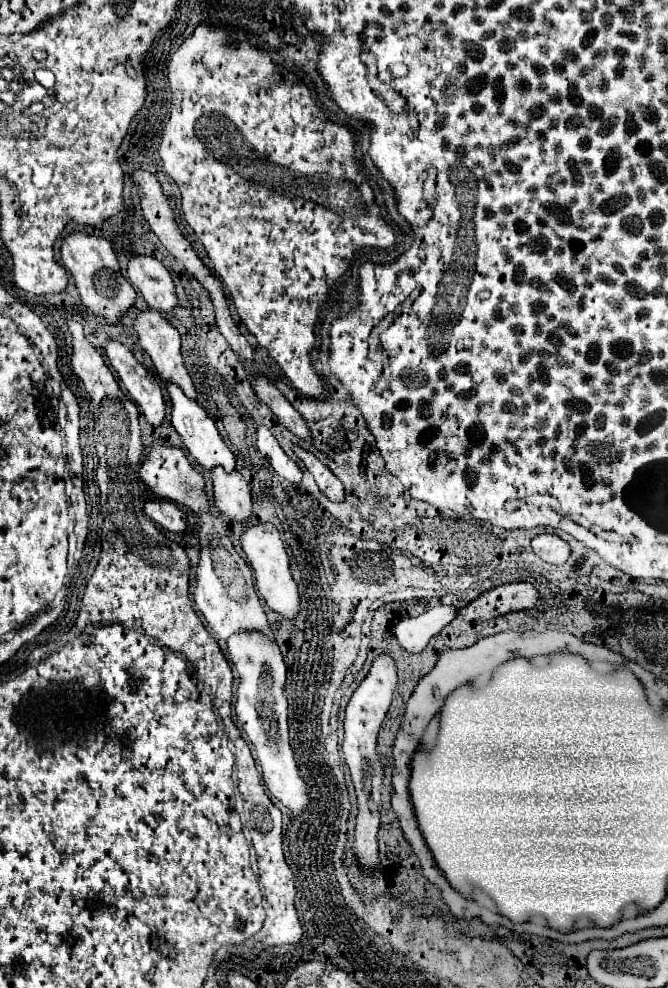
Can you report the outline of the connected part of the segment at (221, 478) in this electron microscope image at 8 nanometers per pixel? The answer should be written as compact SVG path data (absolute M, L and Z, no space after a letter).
M216 467L210 471L214 483L214 505L236 521L246 521L252 513L250 487L238 471L224 471L224 467Z

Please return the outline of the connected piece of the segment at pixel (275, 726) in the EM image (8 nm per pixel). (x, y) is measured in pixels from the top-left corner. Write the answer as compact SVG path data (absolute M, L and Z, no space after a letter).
M240 631L236 635L230 635L226 643L230 663L240 677L234 705L238 723L244 729L248 743L254 747L270 795L286 805L292 815L298 815L298 811L308 803L308 793L290 744L288 702L284 695L286 665L280 649L272 639L260 635L258 631Z

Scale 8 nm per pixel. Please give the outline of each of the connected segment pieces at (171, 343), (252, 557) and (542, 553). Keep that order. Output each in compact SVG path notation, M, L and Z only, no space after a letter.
M140 309L136 313L134 331L138 333L140 347L150 355L158 375L166 381L174 381L188 397L196 397L192 379L182 363L180 333L152 309Z
M270 523L248 525L242 529L240 545L242 545L242 551L246 555L246 561L250 563L252 571L254 571L256 589L264 597L266 605L272 611L282 613L284 617L294 617L298 613L298 599L300 597L298 597L296 583L292 581L292 575L290 575L290 563L288 563L288 555L286 555L284 543L280 539L280 533Z
M542 533L542 535L536 535L532 539L532 549L534 553L546 561L546 563L552 563L552 565L562 565L570 559L570 547L568 543L554 535L554 533Z

